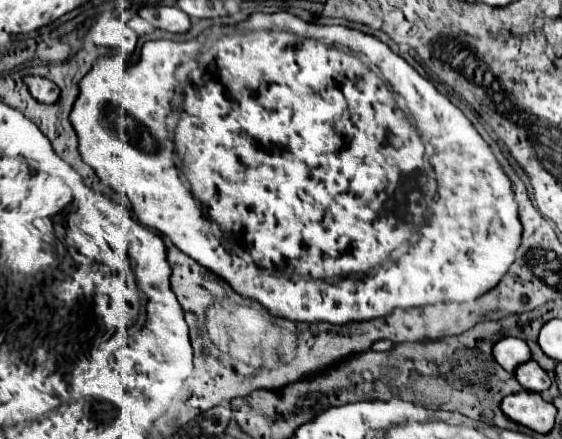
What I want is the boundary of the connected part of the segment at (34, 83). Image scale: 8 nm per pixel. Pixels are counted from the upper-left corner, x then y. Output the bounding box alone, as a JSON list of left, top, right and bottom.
[25,75,61,105]

